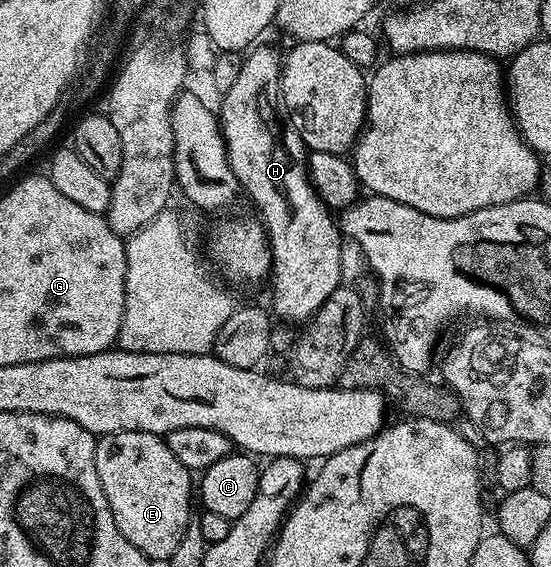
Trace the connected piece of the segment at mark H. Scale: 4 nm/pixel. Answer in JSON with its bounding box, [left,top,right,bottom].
[218,45,342,323]

